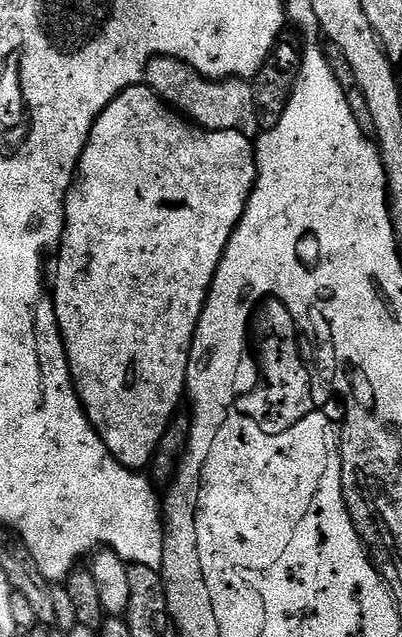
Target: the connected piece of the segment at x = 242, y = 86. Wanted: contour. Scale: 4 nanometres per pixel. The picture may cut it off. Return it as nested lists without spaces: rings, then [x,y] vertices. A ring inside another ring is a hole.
[[[155,56],[147,63],[145,84],[159,95],[164,104],[182,114],[192,124],[209,132],[233,130],[252,138],[260,135],[257,106],[254,104],[253,90],[248,81],[234,78],[208,80],[176,56]]]

